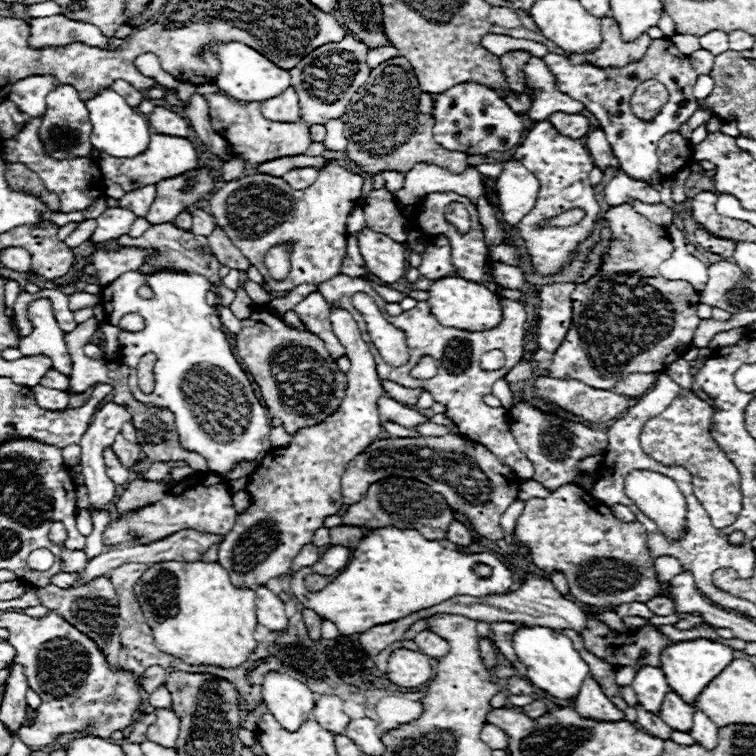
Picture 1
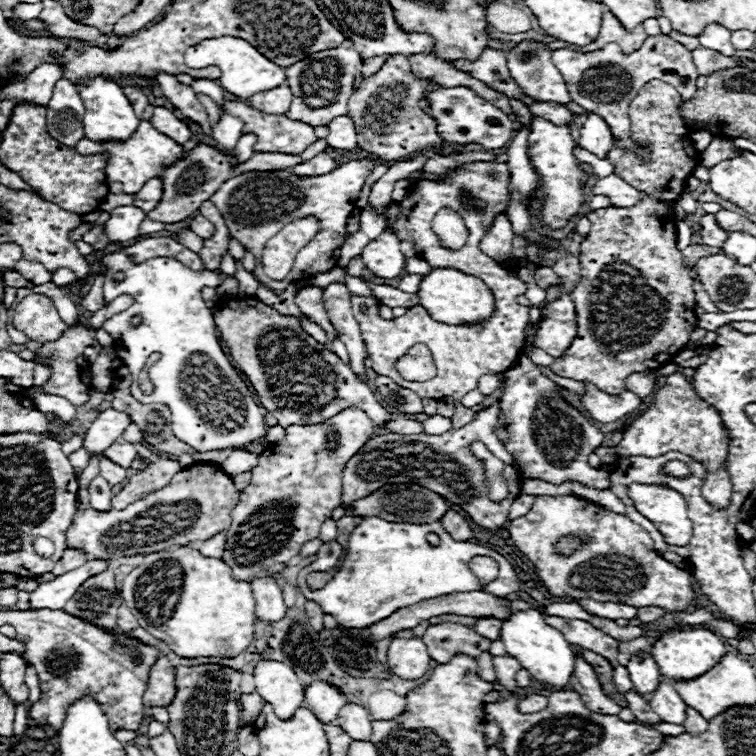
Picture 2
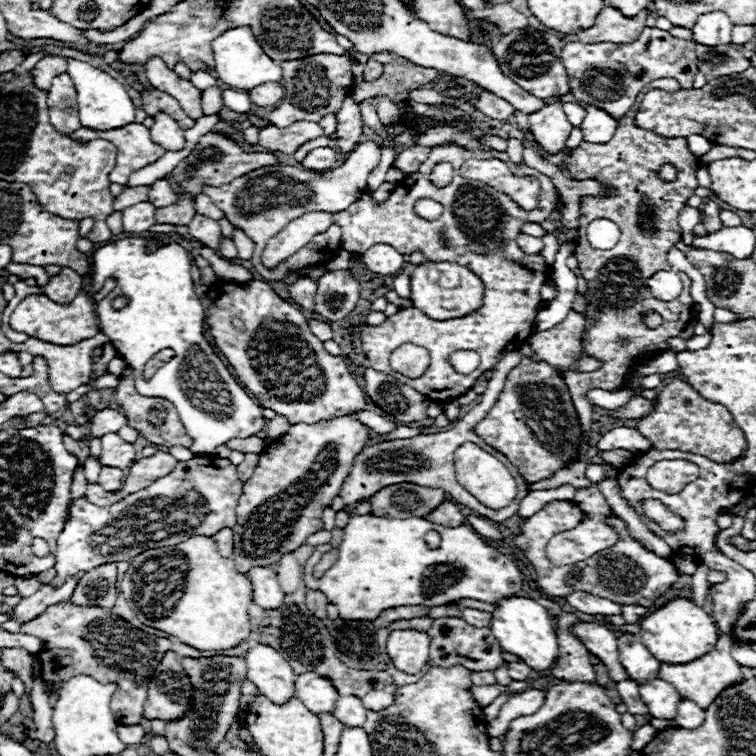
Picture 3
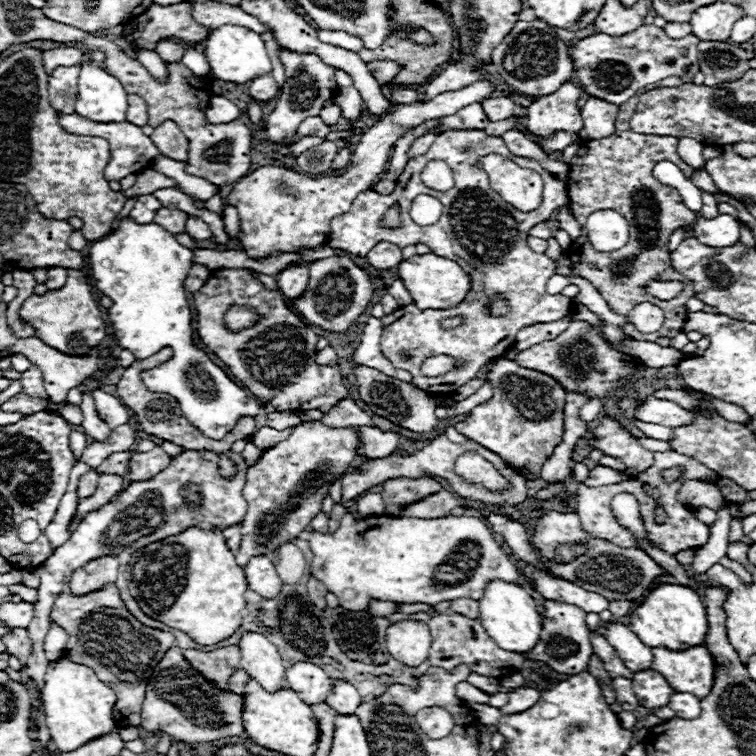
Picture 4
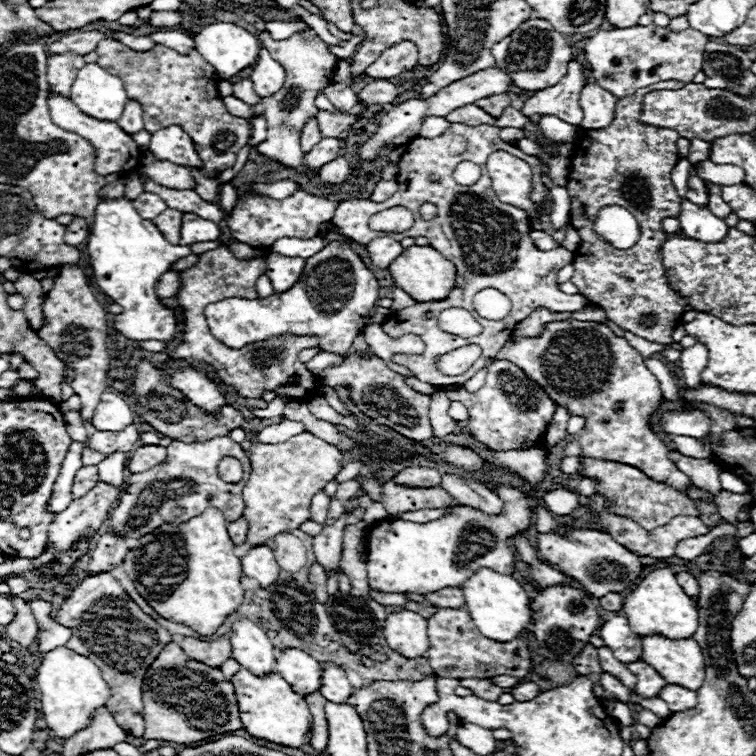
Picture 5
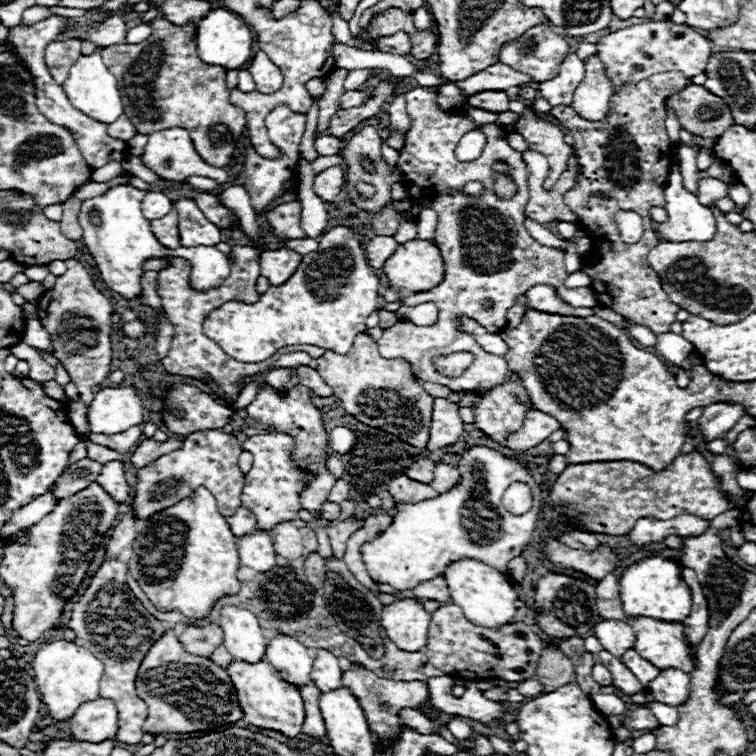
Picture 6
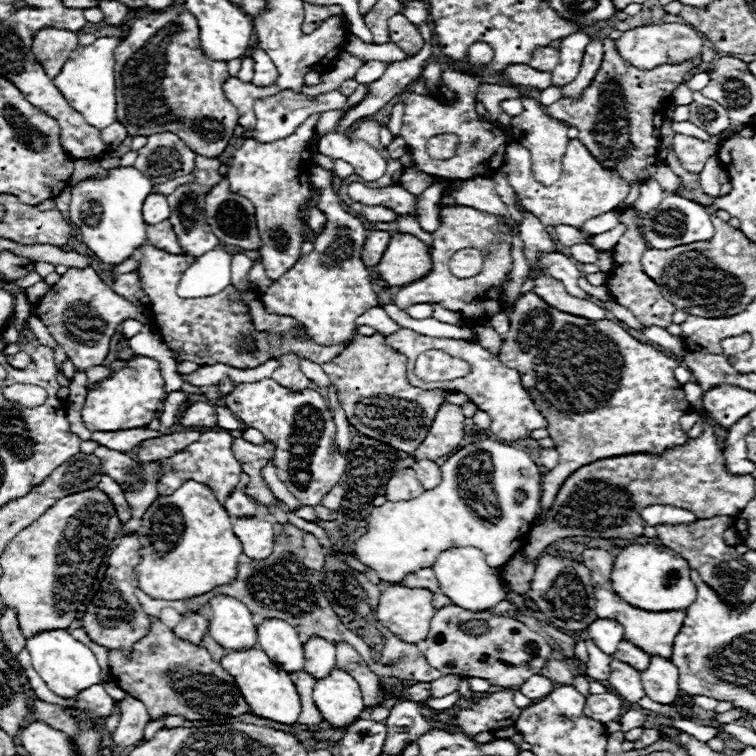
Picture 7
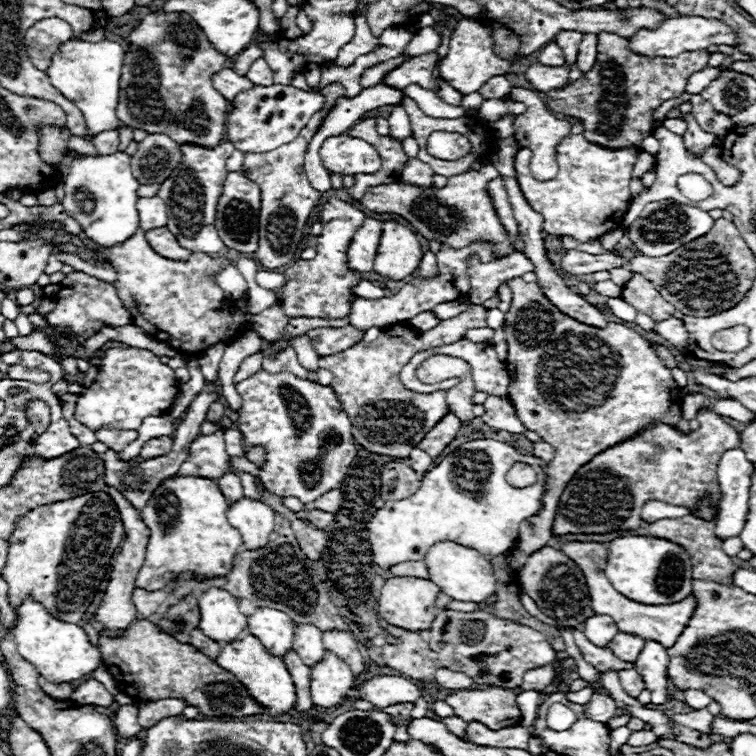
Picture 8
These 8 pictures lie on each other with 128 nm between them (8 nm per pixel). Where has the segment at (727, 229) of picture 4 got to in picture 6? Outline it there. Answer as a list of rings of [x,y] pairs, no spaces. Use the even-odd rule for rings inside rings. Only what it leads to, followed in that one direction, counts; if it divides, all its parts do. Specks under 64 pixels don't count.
[[[676,164],[670,166],[668,182],[664,188],[664,200],[666,200],[664,208],[668,212],[668,220],[654,224],[654,230],[658,232],[660,240],[666,240],[666,242],[708,242],[708,240],[712,240],[712,236],[716,234],[714,216],[704,204],[700,204],[696,194],[688,192],[682,186],[682,176],[680,176]]]

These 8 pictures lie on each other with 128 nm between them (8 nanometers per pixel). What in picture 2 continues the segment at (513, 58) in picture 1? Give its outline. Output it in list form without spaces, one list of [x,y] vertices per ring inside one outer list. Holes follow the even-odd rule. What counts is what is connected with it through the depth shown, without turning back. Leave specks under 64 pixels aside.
[[[512,100],[512,114],[514,114],[516,122],[522,124],[522,126],[526,126],[526,124],[532,122],[532,114],[530,114],[528,108],[526,108],[524,104],[520,104],[518,100]]]

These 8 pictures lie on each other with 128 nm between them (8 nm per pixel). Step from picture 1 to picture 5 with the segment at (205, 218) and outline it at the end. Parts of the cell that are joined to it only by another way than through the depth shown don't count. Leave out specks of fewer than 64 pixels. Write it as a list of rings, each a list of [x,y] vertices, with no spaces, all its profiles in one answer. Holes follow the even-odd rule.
[[[184,212],[182,216],[182,240],[180,244],[196,244],[196,242],[212,242],[220,238],[220,226],[204,220],[192,212]]]

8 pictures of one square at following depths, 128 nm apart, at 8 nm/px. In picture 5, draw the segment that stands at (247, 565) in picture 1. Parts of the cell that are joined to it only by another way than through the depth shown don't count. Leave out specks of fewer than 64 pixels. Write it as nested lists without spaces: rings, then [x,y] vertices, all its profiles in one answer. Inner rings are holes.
[[[330,242],[304,264],[300,280],[286,292],[274,292],[262,300],[226,298],[204,308],[208,328],[228,348],[244,348],[272,336],[316,336],[320,348],[346,354],[354,338],[364,330],[366,316],[378,304],[378,280],[362,258],[346,242]],[[310,432],[292,436],[282,444],[252,442],[250,478],[242,490],[244,518],[248,520],[246,544],[264,544],[280,532],[296,530],[310,516],[310,500],[322,490],[342,468],[342,454],[336,446],[316,438]]]

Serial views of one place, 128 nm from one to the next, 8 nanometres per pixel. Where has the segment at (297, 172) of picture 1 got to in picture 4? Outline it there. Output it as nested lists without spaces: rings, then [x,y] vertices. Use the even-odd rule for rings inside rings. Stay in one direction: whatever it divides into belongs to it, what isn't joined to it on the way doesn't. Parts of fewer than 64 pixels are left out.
[[[324,140],[320,146],[314,146],[306,152],[302,152],[296,158],[296,164],[308,174],[322,174],[322,172],[330,170],[330,164],[336,154],[338,154],[338,146],[330,140]]]

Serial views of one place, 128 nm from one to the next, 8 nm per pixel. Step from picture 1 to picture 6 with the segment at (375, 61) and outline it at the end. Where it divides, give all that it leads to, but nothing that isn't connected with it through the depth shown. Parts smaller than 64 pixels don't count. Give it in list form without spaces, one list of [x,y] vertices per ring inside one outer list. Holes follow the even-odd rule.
[[[398,32],[393,36],[380,36],[376,40],[376,46],[380,52],[392,52],[392,54],[402,54],[402,56],[410,54],[410,50],[412,50],[410,40],[404,32]]]

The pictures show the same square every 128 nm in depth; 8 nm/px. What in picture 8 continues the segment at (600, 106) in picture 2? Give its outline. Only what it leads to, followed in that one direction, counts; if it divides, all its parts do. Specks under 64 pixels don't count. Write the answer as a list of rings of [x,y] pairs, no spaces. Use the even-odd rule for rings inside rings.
[[[680,16],[666,20],[658,30],[640,30],[632,38],[632,50],[642,52],[642,56],[678,56],[680,52],[692,52],[692,50],[704,50],[712,44],[726,44],[736,46],[738,34],[720,20],[710,20],[702,16]]]

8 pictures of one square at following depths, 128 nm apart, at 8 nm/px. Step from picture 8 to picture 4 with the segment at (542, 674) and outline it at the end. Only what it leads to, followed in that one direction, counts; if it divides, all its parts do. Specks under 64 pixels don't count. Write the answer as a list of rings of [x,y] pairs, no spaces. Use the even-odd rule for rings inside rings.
[[[516,688],[514,692],[510,692],[510,702],[506,706],[502,706],[500,710],[504,710],[504,714],[524,712],[538,700],[540,700],[540,692],[536,688]]]

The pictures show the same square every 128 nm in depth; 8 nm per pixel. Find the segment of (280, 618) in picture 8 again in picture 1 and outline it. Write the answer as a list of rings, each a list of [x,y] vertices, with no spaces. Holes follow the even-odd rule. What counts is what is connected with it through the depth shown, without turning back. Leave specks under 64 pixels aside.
[[[322,694],[322,696],[316,698],[312,716],[314,716],[314,720],[316,720],[322,728],[328,728],[330,732],[344,732],[344,728],[348,726],[348,720],[350,720],[350,718],[344,714],[342,698],[330,696],[330,694]]]

